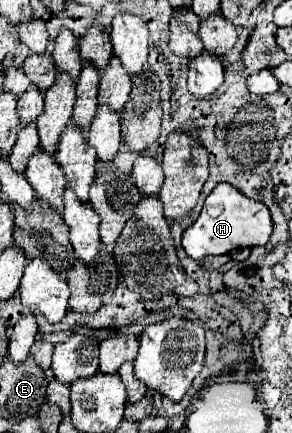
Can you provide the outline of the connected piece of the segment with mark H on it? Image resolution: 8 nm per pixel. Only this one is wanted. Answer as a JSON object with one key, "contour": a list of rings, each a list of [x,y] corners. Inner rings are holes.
{"contour":[[[217,184],[207,196],[199,218],[183,234],[183,248],[191,258],[203,258],[209,254],[229,254],[239,248],[263,246],[273,234],[273,220],[267,206],[259,200],[251,200],[233,184]]]}

